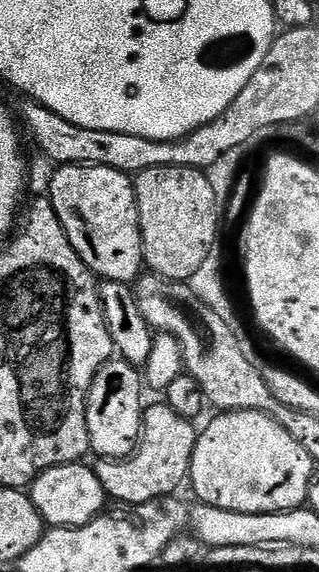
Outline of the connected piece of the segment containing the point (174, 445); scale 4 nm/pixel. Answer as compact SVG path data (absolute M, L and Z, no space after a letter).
M165 401L155 406L147 405L142 412L142 435L138 437L132 457L121 460L102 460L94 466L96 476L104 488L107 499L126 502L127 507L143 506L158 498L168 498L179 493L182 482L190 477L190 465L198 443L199 427L191 419L172 412Z

